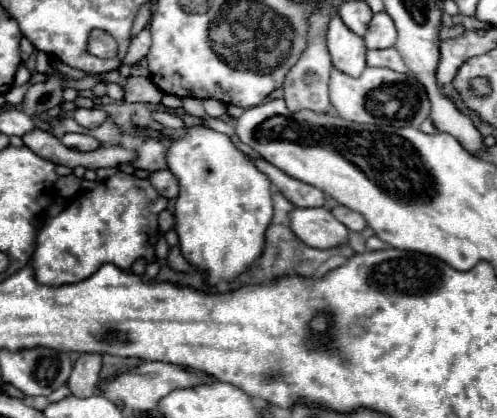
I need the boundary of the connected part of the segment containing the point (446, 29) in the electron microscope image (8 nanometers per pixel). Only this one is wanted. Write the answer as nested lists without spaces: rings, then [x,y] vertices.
[[[440,26],[440,40],[450,40],[450,38],[458,38],[466,32],[464,26]]]

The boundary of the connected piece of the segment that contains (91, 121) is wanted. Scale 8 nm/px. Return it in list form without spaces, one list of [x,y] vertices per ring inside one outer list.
[[[76,108],[76,112],[74,112],[74,120],[84,128],[98,128],[106,118],[108,118],[108,114],[102,108],[92,108],[92,110]]]

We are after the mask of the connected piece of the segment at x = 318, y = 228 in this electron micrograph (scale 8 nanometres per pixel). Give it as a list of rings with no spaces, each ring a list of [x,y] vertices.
[[[296,208],[290,218],[292,232],[312,248],[336,248],[348,242],[348,230],[328,208]]]

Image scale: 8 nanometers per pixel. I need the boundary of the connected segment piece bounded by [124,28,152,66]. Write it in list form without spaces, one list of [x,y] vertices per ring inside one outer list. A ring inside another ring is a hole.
[[[144,28],[140,34],[136,34],[134,38],[132,38],[132,42],[130,42],[130,48],[128,48],[128,54],[126,54],[126,58],[124,58],[124,64],[136,64],[136,62],[140,62],[146,54],[148,54],[148,50],[150,50],[150,32],[148,32],[148,28]]]

